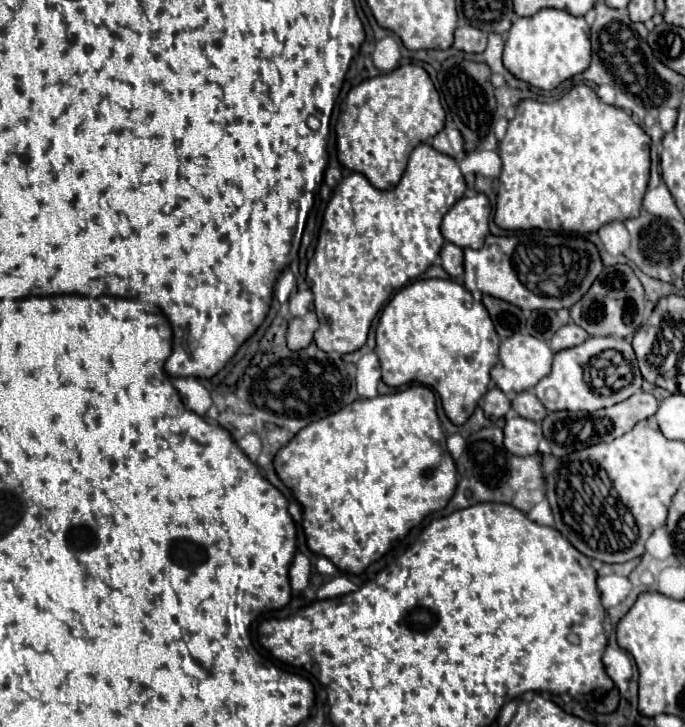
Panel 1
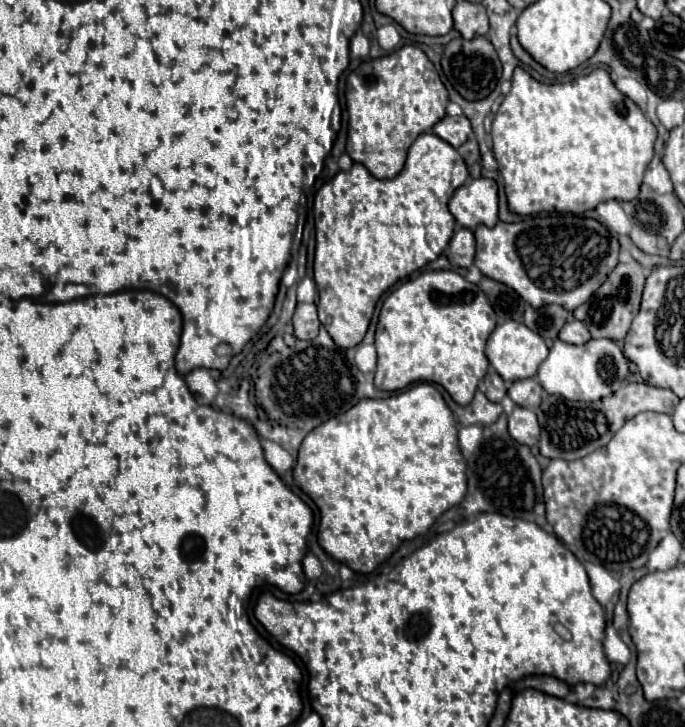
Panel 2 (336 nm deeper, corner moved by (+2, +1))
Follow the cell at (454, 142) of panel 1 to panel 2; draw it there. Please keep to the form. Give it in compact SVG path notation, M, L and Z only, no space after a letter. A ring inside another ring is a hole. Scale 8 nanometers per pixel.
M445 115L439 123L433 125L433 133L441 139L445 139L447 143L450 143L454 148L460 147L467 137L471 135L471 123L469 119L465 119L463 115L461 117L451 117L451 115Z

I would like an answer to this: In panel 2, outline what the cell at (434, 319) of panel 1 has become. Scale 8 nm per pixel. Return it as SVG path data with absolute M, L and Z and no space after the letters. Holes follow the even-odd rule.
M423 271L417 277L397 287L383 303L375 333L377 347L377 371L375 387L381 391L399 391L415 381L437 383L459 403L465 405L473 399L479 381L487 373L485 343L497 325L495 311L489 305L487 295L475 285L463 279L455 271Z

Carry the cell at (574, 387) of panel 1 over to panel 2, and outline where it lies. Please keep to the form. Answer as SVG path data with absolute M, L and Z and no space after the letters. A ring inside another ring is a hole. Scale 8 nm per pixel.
M557 339L549 351L549 357L539 367L539 381L551 395L561 395L573 401L597 401L621 387L633 365L625 363L623 351L609 339L591 339L585 345L571 345ZM603 361L603 365L601 365ZM603 367L603 375L601 375Z

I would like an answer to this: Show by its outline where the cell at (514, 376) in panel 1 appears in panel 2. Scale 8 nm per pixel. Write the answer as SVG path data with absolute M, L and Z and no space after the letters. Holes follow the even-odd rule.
M511 319L505 321L503 325L495 327L495 331L487 339L487 347L485 347L485 355L487 355L489 363L503 377L505 383L513 383L513 381L519 381L519 379L535 377L537 369L545 361L547 353L549 351L547 351L547 345L545 345L541 335L533 333L527 325L523 325L519 321L511 321Z

